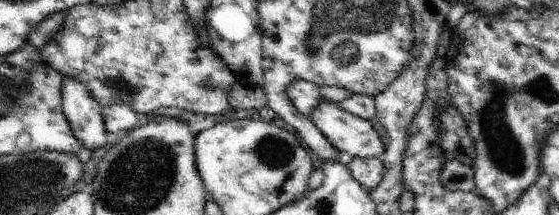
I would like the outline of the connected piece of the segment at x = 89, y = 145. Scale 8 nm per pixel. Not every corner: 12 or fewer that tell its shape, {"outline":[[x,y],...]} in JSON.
{"outline":[[62,74],[62,110],[83,148],[107,142],[101,111],[82,83]]}

